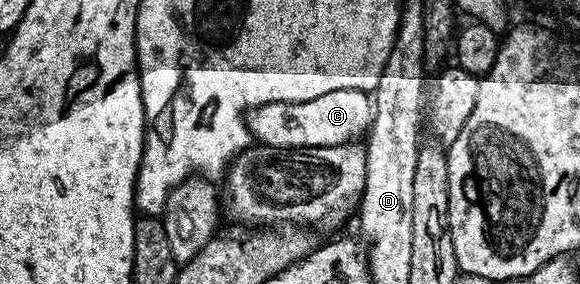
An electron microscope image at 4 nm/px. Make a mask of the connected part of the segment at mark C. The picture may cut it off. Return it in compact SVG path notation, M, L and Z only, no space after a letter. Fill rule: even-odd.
M341 90L340 92L324 92L324 96L316 96L316 100L307 102L266 102L246 114L246 126L250 129L251 139L255 143L281 150L296 148L320 148L321 146L340 146L345 142L361 139L369 131L374 119L374 103L371 95L364 90Z

